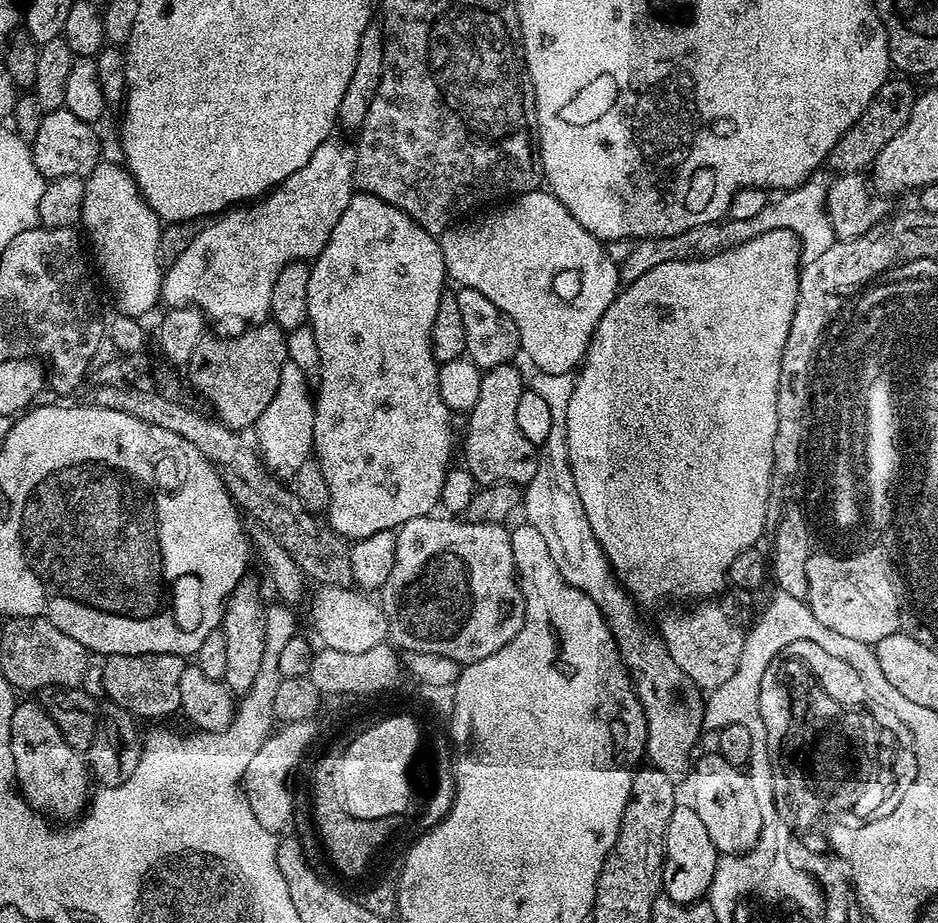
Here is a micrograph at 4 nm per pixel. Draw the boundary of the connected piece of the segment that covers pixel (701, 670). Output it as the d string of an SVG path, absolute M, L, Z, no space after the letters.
M700 602L693 612L685 616L668 616L658 627L658 635L663 640L670 658L678 662L678 670L697 689L704 688L705 693L713 692L722 682L727 682L738 670L738 658L742 658L745 629L730 622L720 609L719 603Z

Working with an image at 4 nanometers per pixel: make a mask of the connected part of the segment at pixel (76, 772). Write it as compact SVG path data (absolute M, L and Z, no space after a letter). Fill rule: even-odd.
M21 699L8 717L8 737L10 750L14 754L16 787L20 789L25 802L43 816L56 822L75 821L90 803L89 765L85 757L75 752L66 738L62 738L47 707L43 703L35 704L32 700L35 699Z

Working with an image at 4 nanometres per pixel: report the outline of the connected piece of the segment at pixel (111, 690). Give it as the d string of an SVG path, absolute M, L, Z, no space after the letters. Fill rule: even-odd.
M114 654L104 657L104 669L102 670L102 682L104 683L104 696L111 703L122 706L137 718L145 716L148 720L156 720L159 716L168 716L171 712L179 713L180 683L186 667L185 657L174 654Z

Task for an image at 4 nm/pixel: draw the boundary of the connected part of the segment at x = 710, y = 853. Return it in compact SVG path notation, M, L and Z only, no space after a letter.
M677 803L674 814L670 814L670 826L664 835L664 883L663 895L679 904L695 904L707 897L714 882L714 872L720 865L720 856L702 818L693 810L691 803Z

